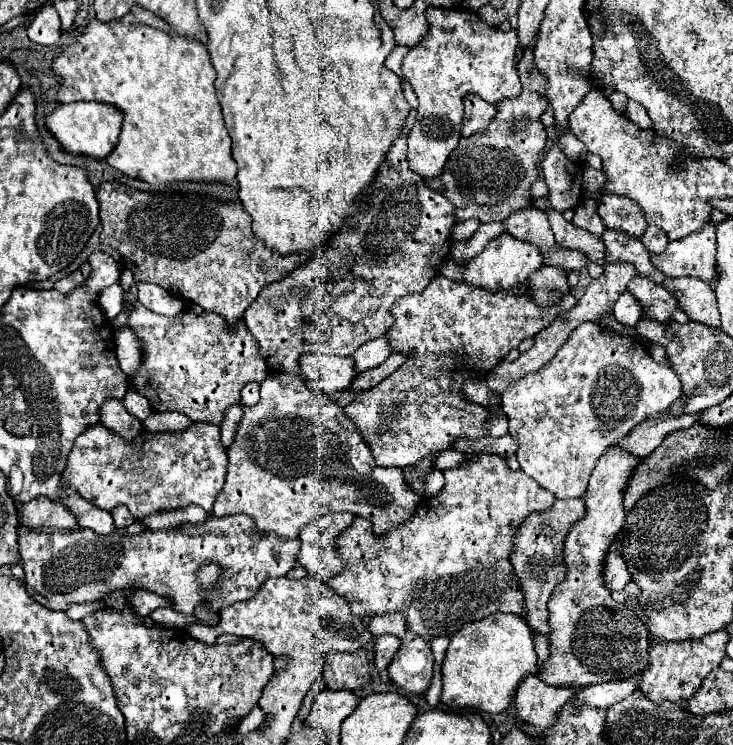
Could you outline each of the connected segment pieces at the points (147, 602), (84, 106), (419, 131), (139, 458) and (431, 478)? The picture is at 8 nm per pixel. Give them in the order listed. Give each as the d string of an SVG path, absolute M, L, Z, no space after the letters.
M146 590L139 591L130 596L129 604L141 616L148 616L151 612L159 607L172 607L170 600L162 598L157 594L150 593Z
M76 102L76 104L60 104L52 114L46 116L46 130L58 140L60 148L72 156L90 156L94 160L102 160L112 152L118 134L120 134L120 112L106 104L94 102Z
M428 8L426 20L430 24L428 40L420 48L412 48L402 62L404 78L412 84L418 98L416 120L406 138L406 160L408 168L424 180L440 176L448 156L458 146L464 98L468 94L498 104L522 92L522 82L516 72L518 38L514 30L504 32L488 26L476 12L460 8Z
M94 424L80 436L80 440L76 440L64 472L64 484L72 484L72 488L76 488L80 496L84 496L90 504L102 510L110 510L124 504L136 520L152 512L174 510L188 504L196 504L210 514L214 500L226 480L226 458L226 448L220 444L220 428L214 424L192 424L188 430L176 434L142 432L132 444L124 444L120 436L114 436L106 432L104 426Z
M434 470L434 472L426 474L426 480L424 480L424 496L436 496L442 488L444 488L444 476L442 476L440 470Z

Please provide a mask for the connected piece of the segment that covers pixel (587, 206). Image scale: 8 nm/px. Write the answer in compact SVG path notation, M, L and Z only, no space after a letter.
M582 200L574 208L572 224L576 228L582 228L582 230L590 232L592 236L602 236L604 234L604 224L602 224L600 216L596 216L596 202L594 200Z

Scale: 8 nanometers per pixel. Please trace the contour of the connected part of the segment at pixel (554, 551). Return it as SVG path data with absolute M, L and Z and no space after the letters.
M556 500L548 510L542 512L532 512L520 530L516 530L514 536L514 552L510 556L510 562L516 570L516 576L522 584L524 596L526 596L526 624L532 630L538 630L548 636L548 612L546 604L560 580L564 580L564 562L562 562L562 548L564 548L564 538L570 532L572 524L584 516L584 500Z

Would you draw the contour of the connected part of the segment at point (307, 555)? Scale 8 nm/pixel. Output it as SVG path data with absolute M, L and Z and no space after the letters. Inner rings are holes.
M336 512L336 514L326 514L308 526L300 530L300 552L296 566L304 566L308 574L314 574L318 580L324 580L328 576L334 576L344 568L344 560L338 558L334 540L340 536L340 532L354 520L352 514L348 512Z

